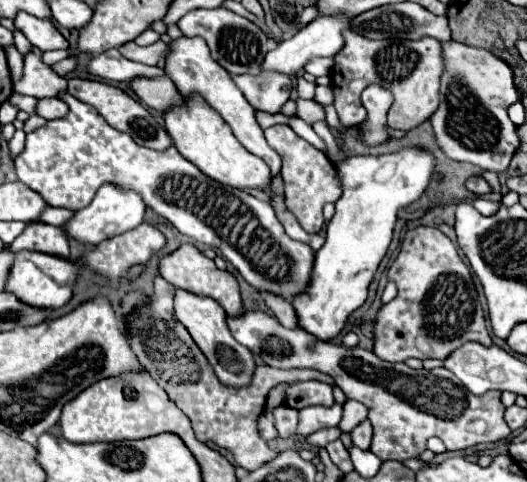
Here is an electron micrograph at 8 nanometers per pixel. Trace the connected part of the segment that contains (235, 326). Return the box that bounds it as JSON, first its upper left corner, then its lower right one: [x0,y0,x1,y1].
[227,310,511,462]

